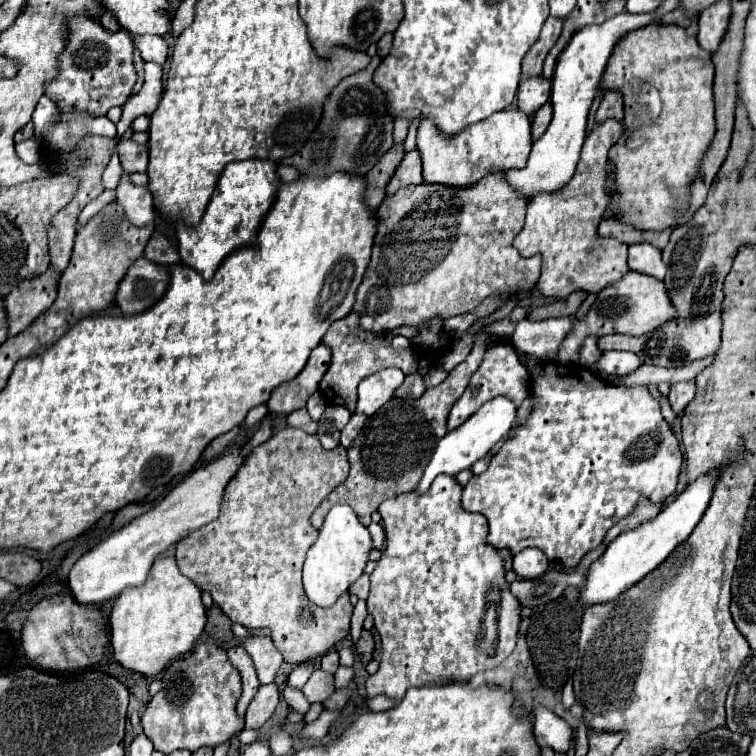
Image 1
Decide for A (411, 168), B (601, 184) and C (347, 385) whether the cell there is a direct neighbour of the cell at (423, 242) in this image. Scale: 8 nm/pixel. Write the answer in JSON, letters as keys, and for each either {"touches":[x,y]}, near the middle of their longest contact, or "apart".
{"A":{"touches":[404,187]},"B":{"touches":[518,250]},"C":{"touches":[363,327]}}

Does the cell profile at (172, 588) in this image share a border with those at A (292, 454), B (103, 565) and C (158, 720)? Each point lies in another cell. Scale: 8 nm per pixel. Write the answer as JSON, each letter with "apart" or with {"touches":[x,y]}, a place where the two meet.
{"A":{"touches":[185,575]},"B":{"touches":[144,580]},"C":{"touches":[177,659]}}

